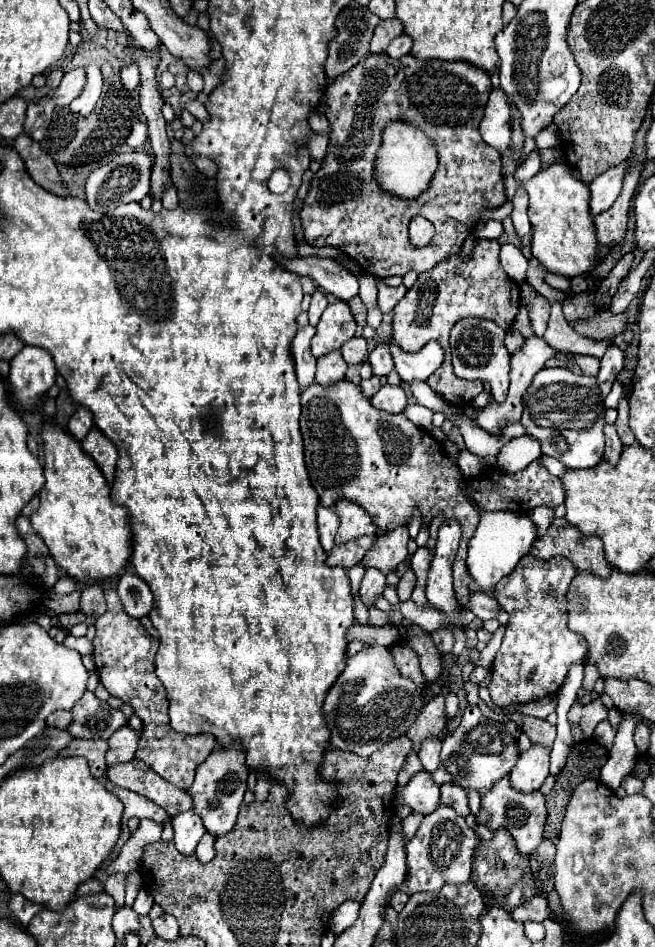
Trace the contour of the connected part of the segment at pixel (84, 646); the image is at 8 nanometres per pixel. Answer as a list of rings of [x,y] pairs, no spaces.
[[[67,635],[65,641],[63,641],[63,645],[69,647],[69,649],[79,651],[81,655],[91,655],[91,653],[93,653],[93,643],[91,643],[87,637],[73,637],[73,635]]]

